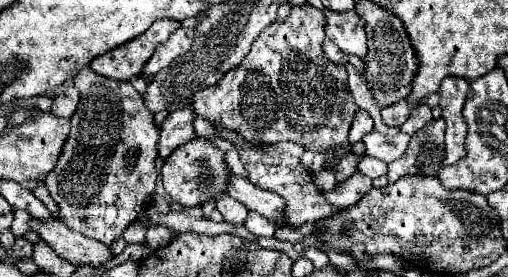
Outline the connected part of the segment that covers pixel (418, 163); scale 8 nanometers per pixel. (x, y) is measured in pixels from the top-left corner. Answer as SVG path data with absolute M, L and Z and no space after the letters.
M430 120L426 128L418 130L402 158L390 164L390 182L396 182L402 174L436 174L442 170L446 158L444 150L444 120Z

